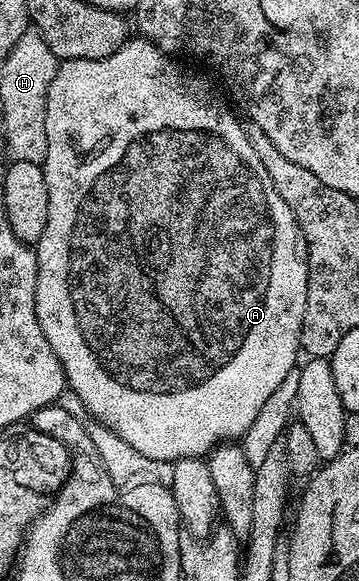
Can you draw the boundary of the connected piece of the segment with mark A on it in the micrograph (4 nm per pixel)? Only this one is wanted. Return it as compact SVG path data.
M130 38L120 50L116 50L116 54L108 54L108 58L63 60L59 63L56 78L52 78L52 86L48 86L48 102L44 114L44 130L48 134L48 154L42 169L48 182L48 222L44 222L44 234L40 234L36 245L38 254L36 318L40 322L40 330L44 330L44 338L48 338L48 346L52 346L52 354L56 354L64 370L69 391L78 395L80 402L93 419L108 426L120 438L124 438L124 442L128 442L132 450L140 450L140 454L148 458L171 462L193 456L205 457L218 447L220 441L237 441L248 430L248 426L252 426L252 422L256 420L256 414L260 412L260 406L264 406L264 402L268 402L270 395L275 392L276 386L284 382L288 370L292 370L299 363L300 330L304 322L304 302L308 298L306 243L292 210L288 210L288 202L284 202L284 198L276 194L276 186L272 186L272 178L268 178L268 170L264 170L260 158L256 158L256 150L250 139L246 137L245 127L241 123L238 125L237 118L230 113L229 106L231 105L225 99L222 101L210 89L210 84L204 77L197 76L196 73L189 72L186 68L181 68L174 60L177 59L155 48L151 40Z

